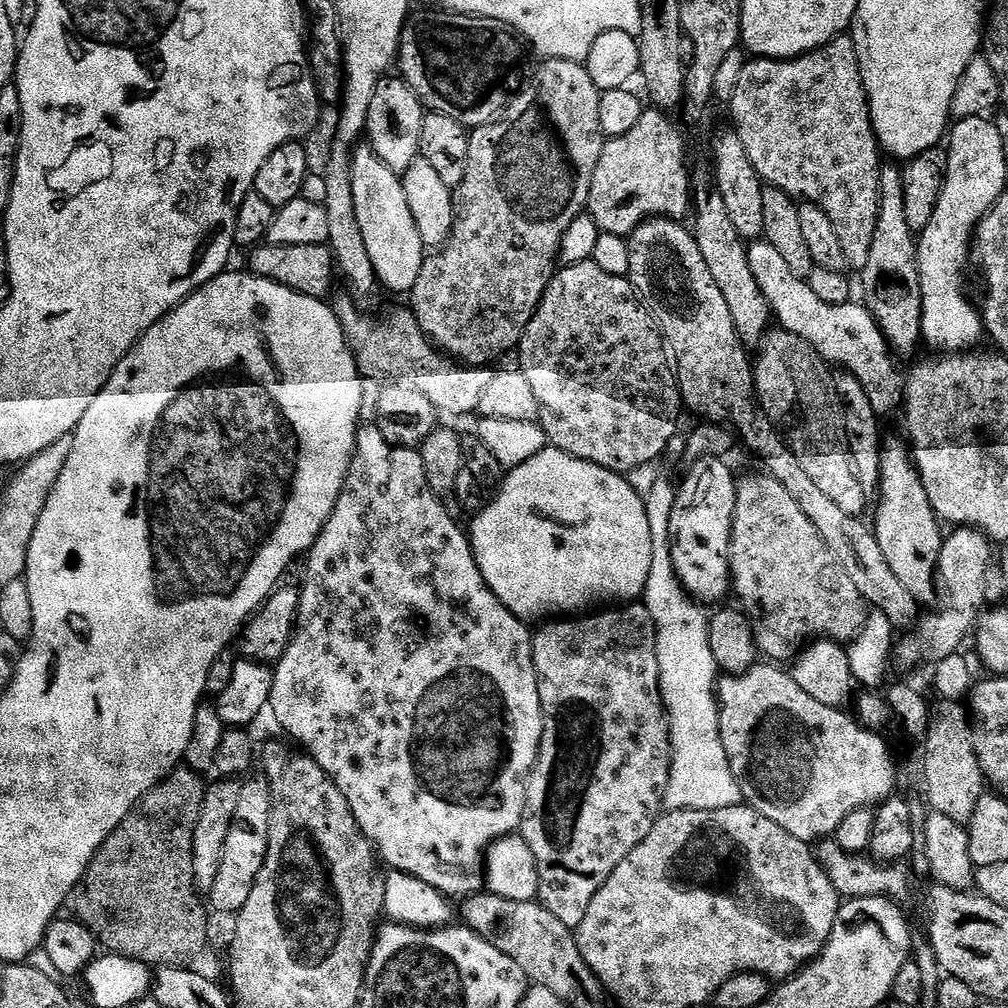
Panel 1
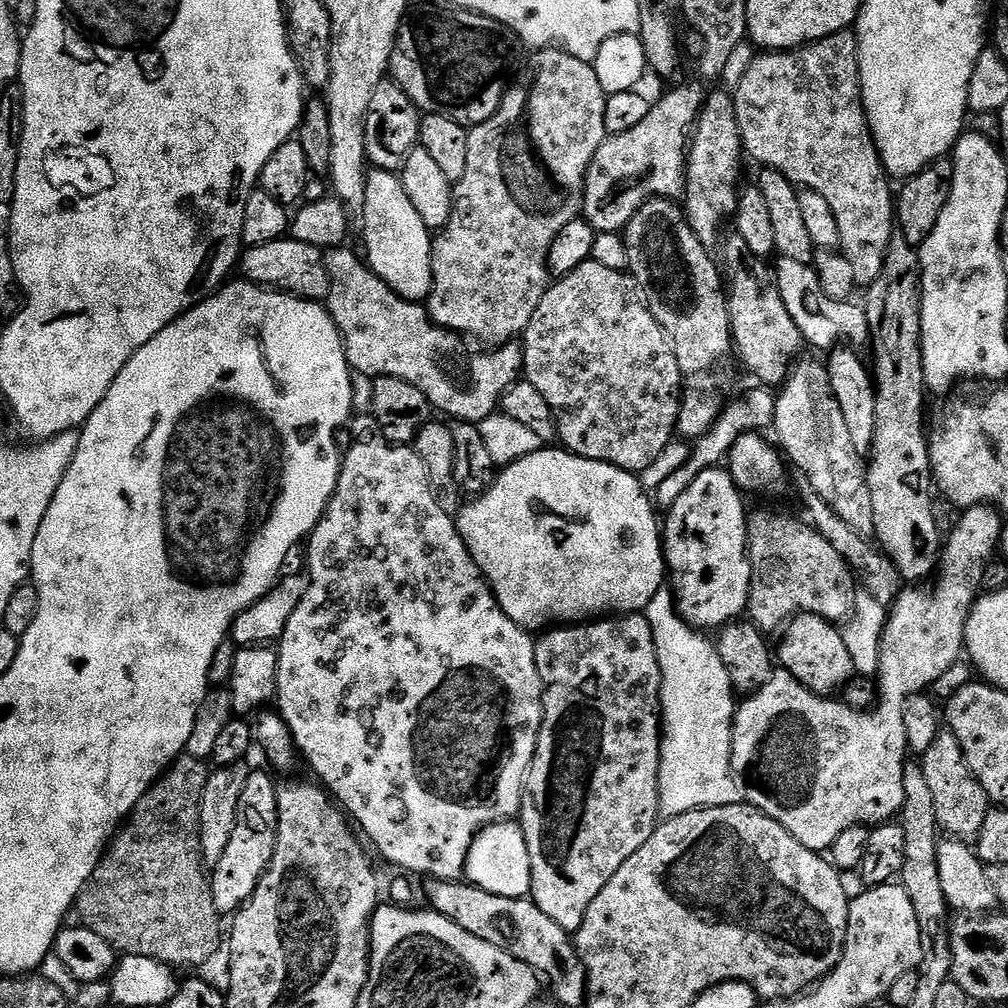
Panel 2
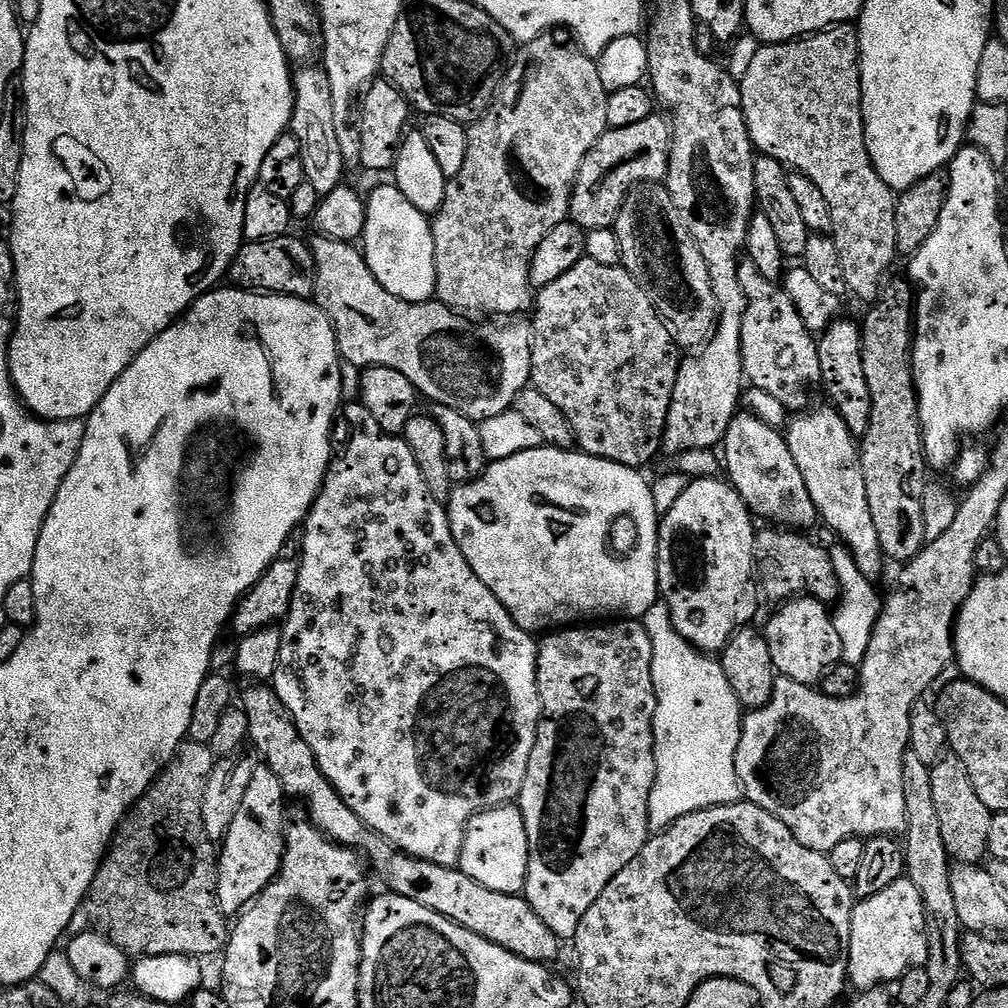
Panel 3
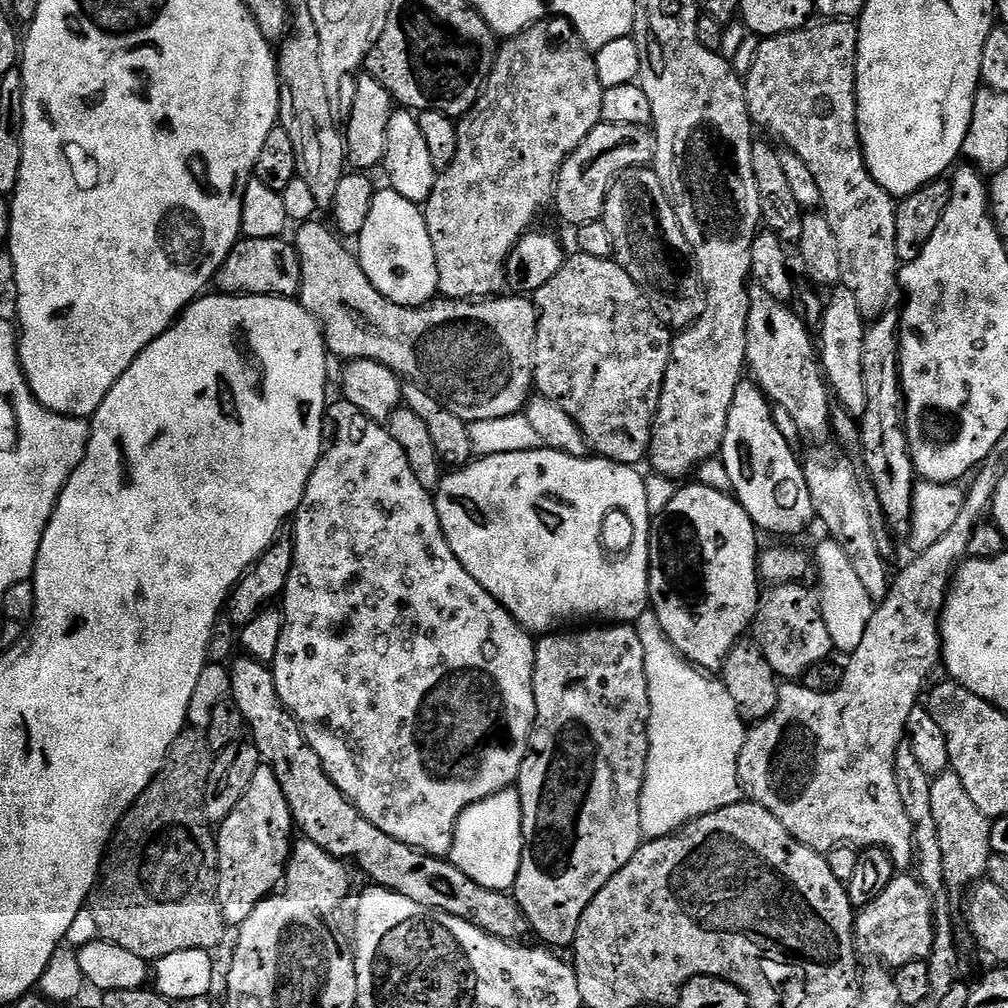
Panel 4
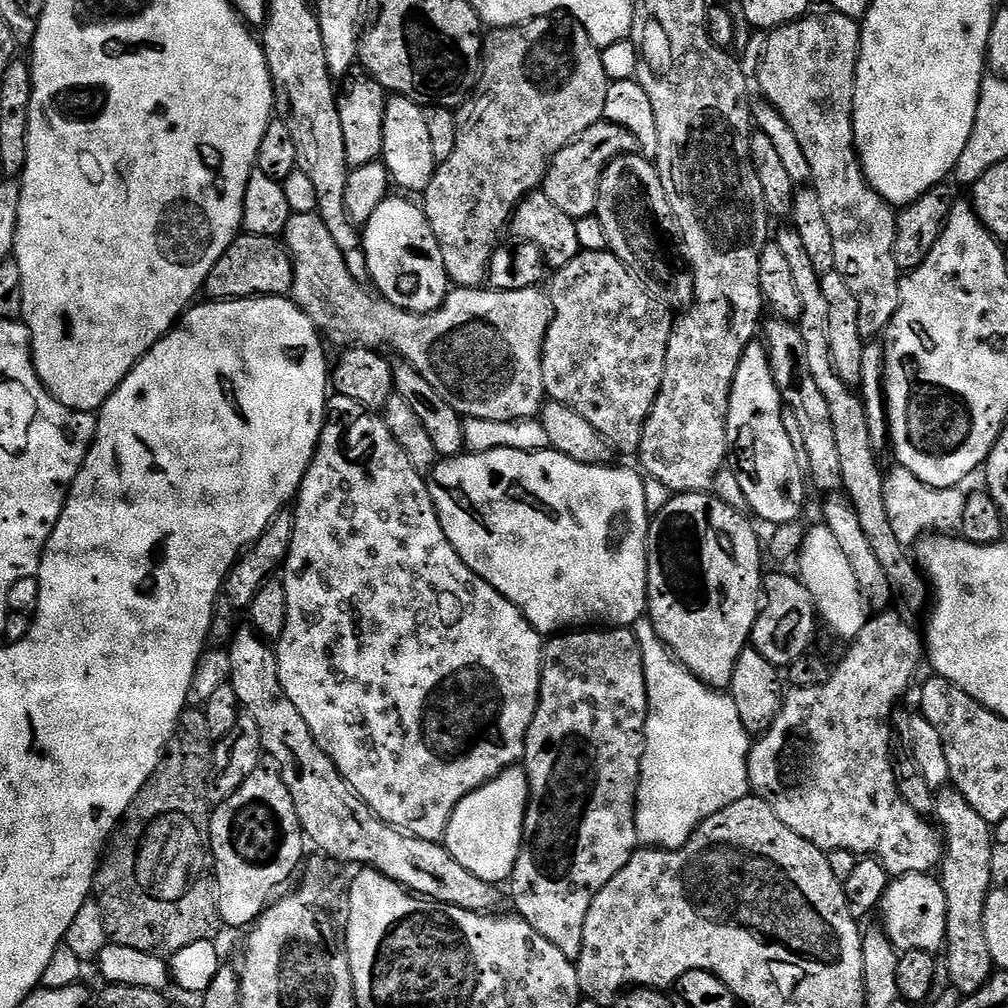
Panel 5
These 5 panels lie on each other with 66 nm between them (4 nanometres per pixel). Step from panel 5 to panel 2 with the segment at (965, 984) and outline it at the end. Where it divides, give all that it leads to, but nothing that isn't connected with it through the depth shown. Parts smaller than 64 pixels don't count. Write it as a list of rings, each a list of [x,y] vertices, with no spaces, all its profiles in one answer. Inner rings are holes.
[[[941,730],[930,750],[922,753],[922,767],[926,774],[926,783],[934,797],[936,820],[949,837],[965,842],[975,841],[982,830],[982,822],[990,807],[986,790],[974,778],[970,766],[964,757],[964,748],[960,740],[950,731]]]

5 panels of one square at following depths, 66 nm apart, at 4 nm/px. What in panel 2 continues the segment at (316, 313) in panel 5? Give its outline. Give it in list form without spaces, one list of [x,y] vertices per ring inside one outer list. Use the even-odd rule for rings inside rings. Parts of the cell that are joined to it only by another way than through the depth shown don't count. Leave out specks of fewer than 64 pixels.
[[[348,246],[331,249],[325,255],[324,261],[332,279],[326,307],[344,340],[344,353],[348,359],[348,367],[353,373],[360,375],[361,372],[362,375],[368,376],[367,378],[402,378],[418,386],[418,390],[426,394],[429,404],[437,413],[445,412],[446,415],[452,416],[453,421],[469,422],[479,422],[493,415],[499,409],[500,399],[504,396],[505,390],[521,379],[524,350],[519,343],[509,342],[495,350],[480,350],[484,352],[468,356],[468,348],[464,345],[467,344],[465,337],[433,323],[423,303],[402,299],[361,257],[359,260]]]

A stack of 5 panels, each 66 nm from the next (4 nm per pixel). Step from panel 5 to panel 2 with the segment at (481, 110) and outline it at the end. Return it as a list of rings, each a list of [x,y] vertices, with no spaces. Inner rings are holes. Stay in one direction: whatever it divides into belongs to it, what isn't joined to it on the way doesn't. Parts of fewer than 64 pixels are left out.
[[[553,46],[550,48],[541,48],[535,53],[536,56],[528,64],[528,69],[524,72],[524,77],[520,80],[520,89],[517,92],[512,90],[505,91],[503,101],[500,109],[486,122],[475,125],[468,133],[468,149],[466,153],[466,171],[462,173],[462,178],[455,181],[452,189],[452,213],[448,219],[448,224],[444,229],[433,239],[432,242],[432,290],[426,300],[426,307],[429,316],[432,317],[432,321],[435,324],[440,325],[442,328],[449,328],[452,332],[458,332],[465,338],[471,338],[473,336],[476,340],[481,340],[481,345],[484,346],[503,346],[509,342],[515,341],[526,330],[526,326],[530,326],[530,318],[534,318],[534,310],[538,310],[538,302],[542,302],[544,292],[550,283],[550,273],[548,270],[548,251],[550,246],[554,242],[554,238],[558,238],[558,234],[562,234],[562,230],[566,230],[566,226],[570,226],[570,222],[574,222],[582,212],[584,207],[584,183],[586,182],[586,174],[588,173],[588,167],[590,162],[594,158],[594,154],[603,146],[606,139],[606,102],[608,97],[605,96],[602,90],[601,84],[598,82],[598,74],[595,67],[586,62],[582,62],[582,58],[574,58],[574,54],[564,51],[559,46]]]

